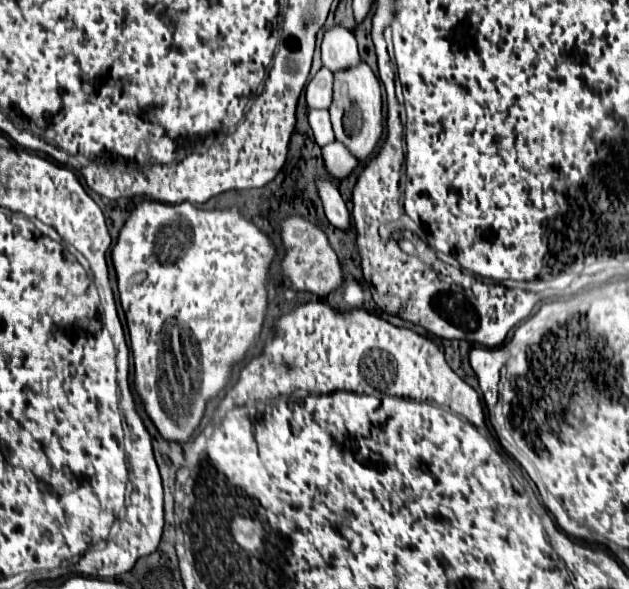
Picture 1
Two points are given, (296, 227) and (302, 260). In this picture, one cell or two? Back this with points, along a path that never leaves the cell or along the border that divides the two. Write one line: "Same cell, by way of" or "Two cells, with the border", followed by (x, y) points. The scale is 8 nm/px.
Same cell, by way of (304, 244)

